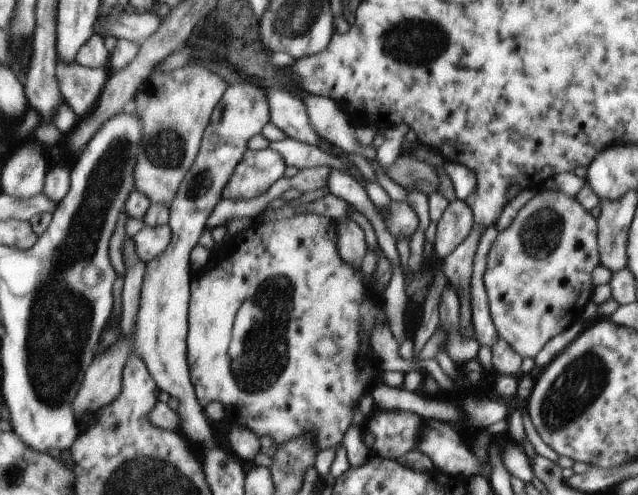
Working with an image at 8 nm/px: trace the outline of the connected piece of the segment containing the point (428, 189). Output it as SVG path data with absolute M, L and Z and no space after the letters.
M399 156L391 167L379 167L387 179L391 179L406 192L433 193L439 179L433 166L419 162L414 157Z

